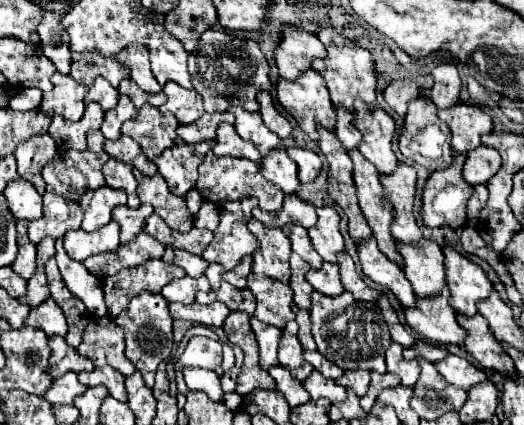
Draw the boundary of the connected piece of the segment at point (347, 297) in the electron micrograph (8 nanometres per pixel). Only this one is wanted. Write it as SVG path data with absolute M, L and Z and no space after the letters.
M314 291L310 319L312 319L312 335L320 355L330 359L344 371L368 369L376 373L386 373L384 353L386 347L390 347L392 339L384 315L376 303L356 301L354 295L350 295L348 291L344 291L338 297L328 297Z

